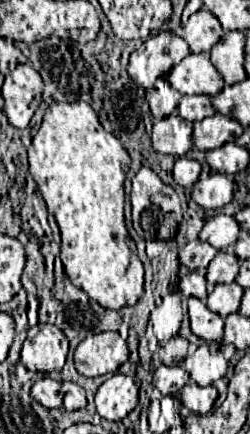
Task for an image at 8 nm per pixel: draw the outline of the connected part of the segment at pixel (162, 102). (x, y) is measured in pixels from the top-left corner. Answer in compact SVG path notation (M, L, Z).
M158 78L154 88L146 92L146 100L150 104L152 116L158 120L170 116L176 110L180 98L182 98L182 94L178 90L174 90L166 78Z

